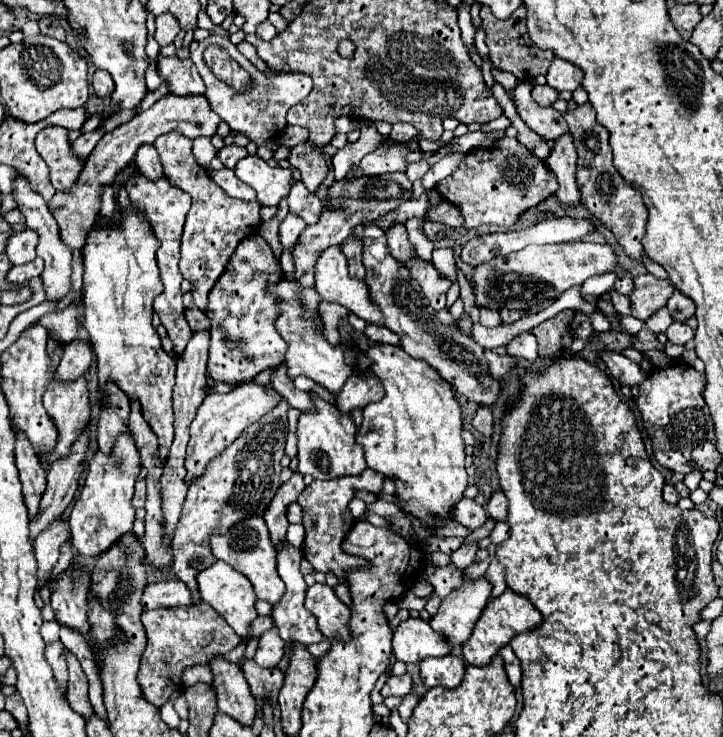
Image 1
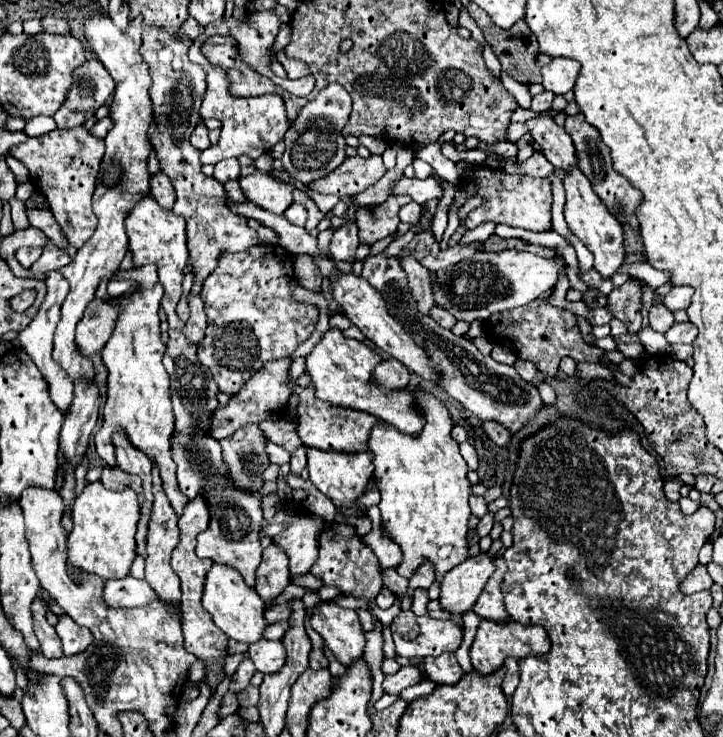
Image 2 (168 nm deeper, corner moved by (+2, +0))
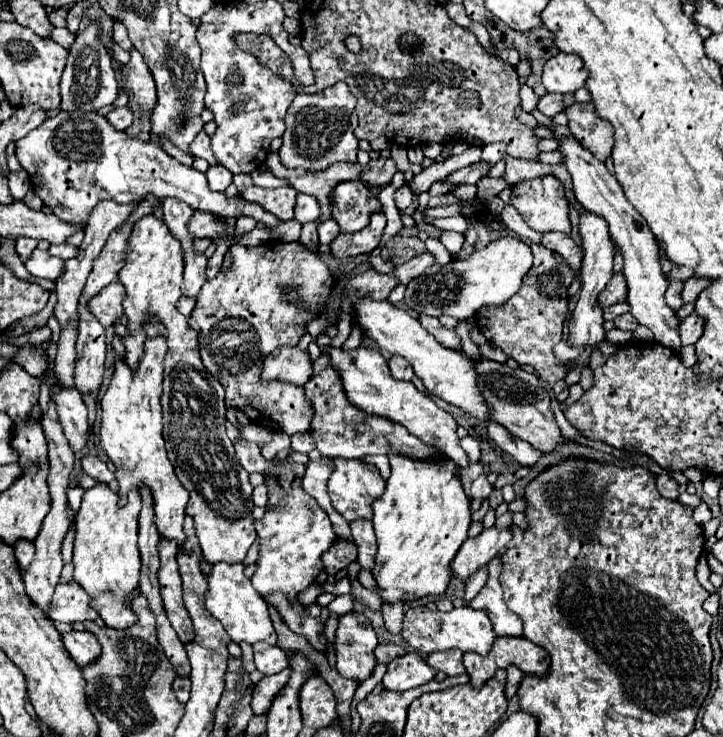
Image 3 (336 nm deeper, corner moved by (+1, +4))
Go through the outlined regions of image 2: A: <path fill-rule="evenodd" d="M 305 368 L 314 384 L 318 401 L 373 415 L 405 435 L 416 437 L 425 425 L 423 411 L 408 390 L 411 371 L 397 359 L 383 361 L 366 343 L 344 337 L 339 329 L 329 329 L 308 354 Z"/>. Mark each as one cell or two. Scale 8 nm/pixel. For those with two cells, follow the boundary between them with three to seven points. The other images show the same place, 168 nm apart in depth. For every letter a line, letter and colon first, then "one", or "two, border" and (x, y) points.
A: two, border (383, 361), (374, 368), (375, 381), (386, 389), (407, 389)

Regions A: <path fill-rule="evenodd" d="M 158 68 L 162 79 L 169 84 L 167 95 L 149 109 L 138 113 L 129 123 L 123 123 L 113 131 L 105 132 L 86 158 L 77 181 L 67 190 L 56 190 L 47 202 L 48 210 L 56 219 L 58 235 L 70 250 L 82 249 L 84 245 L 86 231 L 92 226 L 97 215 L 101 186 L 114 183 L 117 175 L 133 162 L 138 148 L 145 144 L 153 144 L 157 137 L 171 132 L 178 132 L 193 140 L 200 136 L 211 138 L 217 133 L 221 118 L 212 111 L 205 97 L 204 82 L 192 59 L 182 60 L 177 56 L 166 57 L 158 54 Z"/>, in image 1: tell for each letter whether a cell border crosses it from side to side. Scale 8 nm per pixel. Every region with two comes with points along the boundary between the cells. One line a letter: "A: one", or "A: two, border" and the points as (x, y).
A: two, border (168, 92), (191, 95), (197, 93), (204, 94)

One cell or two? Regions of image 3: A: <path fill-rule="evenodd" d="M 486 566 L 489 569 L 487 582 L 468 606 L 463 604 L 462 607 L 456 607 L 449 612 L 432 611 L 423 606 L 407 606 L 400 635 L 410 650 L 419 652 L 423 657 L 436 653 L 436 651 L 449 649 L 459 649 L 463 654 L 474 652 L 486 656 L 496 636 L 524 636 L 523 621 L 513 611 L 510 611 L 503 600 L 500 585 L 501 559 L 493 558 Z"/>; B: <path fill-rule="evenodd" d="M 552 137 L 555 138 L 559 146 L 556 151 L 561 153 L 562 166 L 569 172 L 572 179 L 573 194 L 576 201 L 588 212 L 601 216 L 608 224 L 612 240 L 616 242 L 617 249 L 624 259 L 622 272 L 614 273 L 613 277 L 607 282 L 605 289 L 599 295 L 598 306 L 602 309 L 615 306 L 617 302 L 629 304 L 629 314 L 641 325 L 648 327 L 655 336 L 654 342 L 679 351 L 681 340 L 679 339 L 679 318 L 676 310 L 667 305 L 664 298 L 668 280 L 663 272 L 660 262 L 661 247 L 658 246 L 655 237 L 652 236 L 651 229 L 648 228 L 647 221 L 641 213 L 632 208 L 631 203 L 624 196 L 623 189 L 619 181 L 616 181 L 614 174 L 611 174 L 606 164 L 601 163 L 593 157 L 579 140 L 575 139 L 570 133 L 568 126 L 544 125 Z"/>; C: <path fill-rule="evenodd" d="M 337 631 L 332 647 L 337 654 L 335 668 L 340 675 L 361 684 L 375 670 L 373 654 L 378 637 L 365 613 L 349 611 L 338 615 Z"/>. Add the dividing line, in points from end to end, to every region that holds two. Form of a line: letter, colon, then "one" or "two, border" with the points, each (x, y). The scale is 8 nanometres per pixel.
A: two, border (467, 606), (482, 610), (488, 617), (496, 635)
B: two, border (622, 272), (627, 288), (625, 300)
C: one

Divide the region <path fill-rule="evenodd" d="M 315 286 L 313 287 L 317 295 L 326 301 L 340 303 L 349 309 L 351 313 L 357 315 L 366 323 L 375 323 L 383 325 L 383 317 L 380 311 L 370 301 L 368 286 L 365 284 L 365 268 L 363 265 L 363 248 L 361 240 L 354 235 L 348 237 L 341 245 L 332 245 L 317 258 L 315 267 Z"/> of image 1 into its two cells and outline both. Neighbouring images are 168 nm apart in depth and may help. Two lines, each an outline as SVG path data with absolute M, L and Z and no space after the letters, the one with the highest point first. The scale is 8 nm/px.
M353 235L343 241L341 248L348 260L349 274L351 274L353 278L365 282L365 268L363 265L363 248L361 246L361 240Z
M332 245L324 250L323 253L320 253L314 267L314 275L315 286L313 288L321 299L340 303L340 305L349 309L351 313L366 321L366 323L383 325L383 317L381 317L380 311L370 301L367 291L368 286L366 286L365 282L359 281L349 274L348 260L344 252L342 252L341 245Z

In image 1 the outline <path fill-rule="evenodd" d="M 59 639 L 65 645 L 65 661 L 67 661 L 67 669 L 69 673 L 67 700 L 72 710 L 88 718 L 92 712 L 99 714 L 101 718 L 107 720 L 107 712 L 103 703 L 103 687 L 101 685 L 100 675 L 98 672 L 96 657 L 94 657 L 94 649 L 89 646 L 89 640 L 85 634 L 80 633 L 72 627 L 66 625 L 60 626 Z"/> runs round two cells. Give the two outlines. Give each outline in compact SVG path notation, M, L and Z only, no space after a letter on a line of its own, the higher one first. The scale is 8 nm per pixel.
M60 626L59 639L69 651L72 651L80 660L80 665L89 681L89 698L93 712L107 720L107 712L103 703L103 687L101 685L94 649L89 646L89 640L85 634L72 627Z
M65 648L65 661L69 673L67 700L72 710L88 718L92 715L93 707L89 698L89 681L76 655Z

